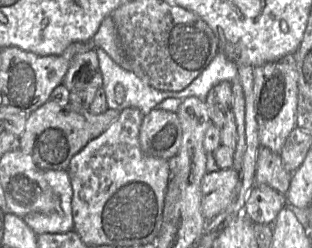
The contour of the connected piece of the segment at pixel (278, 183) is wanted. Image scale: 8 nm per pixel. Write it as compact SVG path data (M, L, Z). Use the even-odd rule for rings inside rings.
M260 146L257 154L255 185L267 185L285 195L289 189L292 173L286 171L280 154Z

